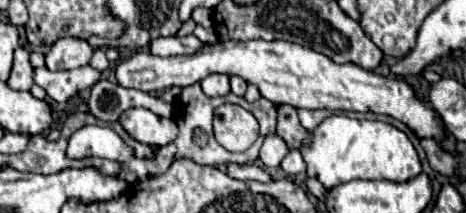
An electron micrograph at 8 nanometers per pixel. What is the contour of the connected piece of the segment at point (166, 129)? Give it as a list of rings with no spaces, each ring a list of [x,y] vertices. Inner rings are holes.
[[[146,108],[126,110],[118,118],[118,122],[132,138],[136,138],[138,142],[152,146],[152,148],[160,148],[160,146],[170,144],[178,134],[178,126],[174,120],[160,118]]]

